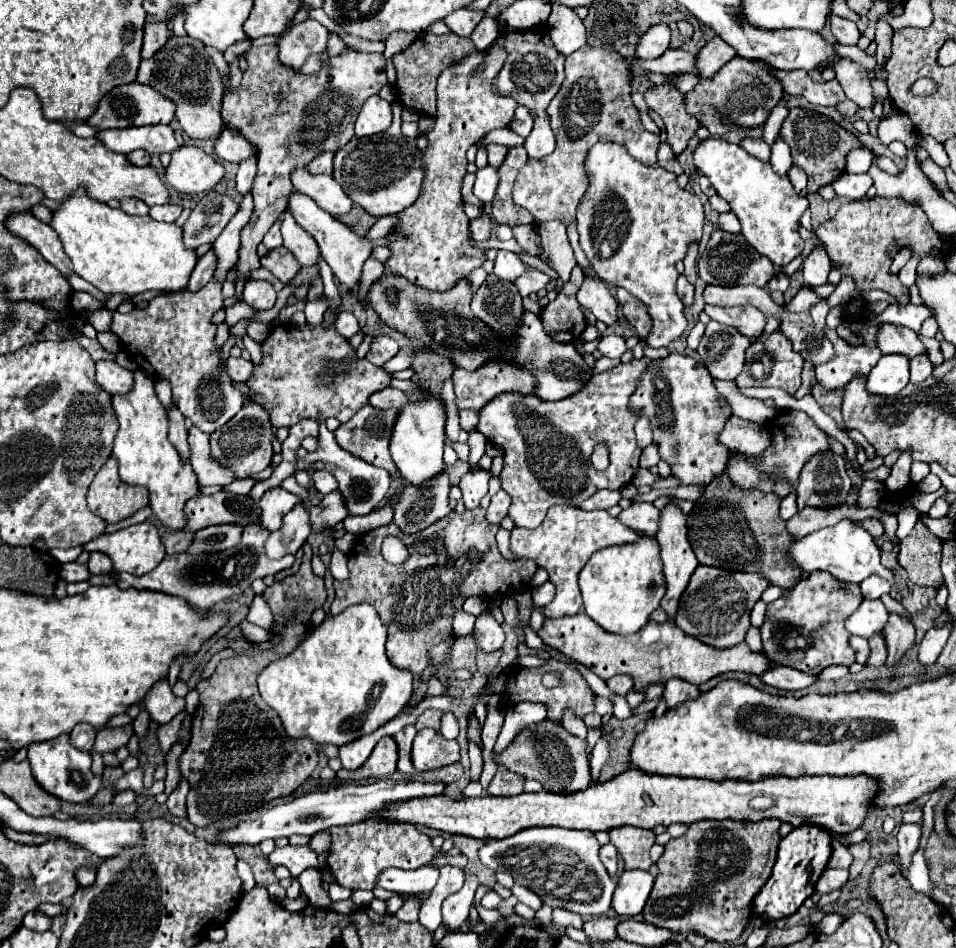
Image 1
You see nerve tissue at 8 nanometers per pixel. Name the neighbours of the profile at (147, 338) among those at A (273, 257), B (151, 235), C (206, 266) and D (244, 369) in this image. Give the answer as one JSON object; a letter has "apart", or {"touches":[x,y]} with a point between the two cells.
{"A":"apart","B":{"touches":[173,291]},"C":{"touches":[201,288]},"D":{"touches":[227,374]}}

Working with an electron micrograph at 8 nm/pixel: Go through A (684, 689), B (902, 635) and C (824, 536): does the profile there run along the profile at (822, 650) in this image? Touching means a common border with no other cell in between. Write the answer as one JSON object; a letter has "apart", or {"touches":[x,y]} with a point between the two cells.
{"A":"apart","B":"apart","C":{"touches":[832,576]}}

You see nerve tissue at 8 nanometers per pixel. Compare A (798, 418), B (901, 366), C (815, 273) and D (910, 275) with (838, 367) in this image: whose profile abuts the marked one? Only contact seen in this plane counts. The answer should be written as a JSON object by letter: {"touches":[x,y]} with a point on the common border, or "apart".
{"A":"apart","B":{"touches":[875,364]},"C":"apart","D":"apart"}

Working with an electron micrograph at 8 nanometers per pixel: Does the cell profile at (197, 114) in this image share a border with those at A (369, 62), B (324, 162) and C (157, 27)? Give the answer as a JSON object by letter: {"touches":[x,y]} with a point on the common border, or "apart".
{"A":{"touches":[221,107]},"B":"apart","C":{"touches":[158,49]}}

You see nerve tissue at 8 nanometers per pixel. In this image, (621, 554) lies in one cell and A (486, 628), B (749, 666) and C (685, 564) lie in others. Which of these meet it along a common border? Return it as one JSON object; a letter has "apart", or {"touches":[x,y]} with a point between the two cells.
{"A":"apart","B":{"touches":[611,632]},"C":{"touches":[662,569]}}

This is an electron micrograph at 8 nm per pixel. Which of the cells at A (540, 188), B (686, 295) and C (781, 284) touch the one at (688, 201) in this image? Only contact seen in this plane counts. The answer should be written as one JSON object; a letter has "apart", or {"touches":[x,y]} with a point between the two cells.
{"A":{"touches":[589,176]},"B":{"touches":[678,294]},"C":"apart"}

